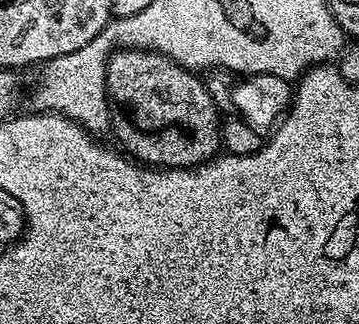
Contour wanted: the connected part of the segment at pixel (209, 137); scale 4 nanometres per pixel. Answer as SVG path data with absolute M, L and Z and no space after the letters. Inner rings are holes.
M120 49L111 54L107 63L107 99L111 111L110 132L115 132L115 137L120 141L122 152L130 155L136 162L146 163L151 167L162 167L165 169L182 169L192 165L203 165L216 156L221 149L221 114L219 109L209 99L209 91L202 76L196 75L192 70L186 69L185 66L179 65L170 57L163 57L160 53L150 51L140 51L138 49Z

